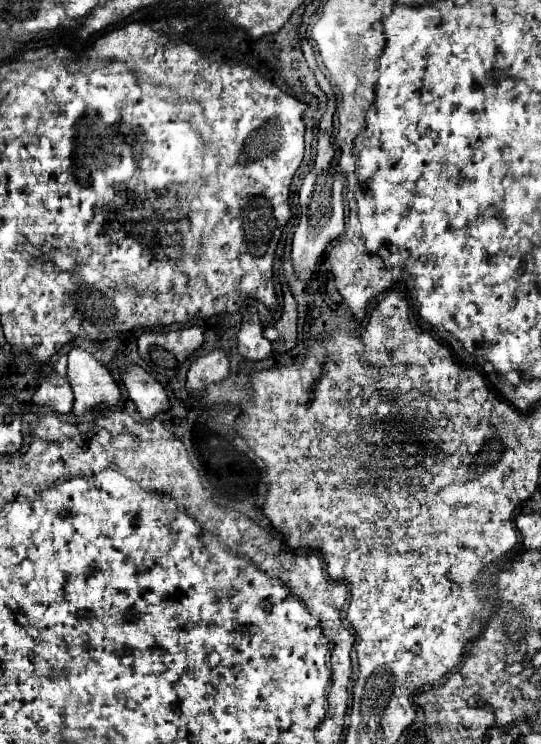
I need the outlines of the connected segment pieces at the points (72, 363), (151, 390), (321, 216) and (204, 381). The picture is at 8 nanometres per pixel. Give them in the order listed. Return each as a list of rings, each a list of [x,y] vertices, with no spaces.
[[[79,346],[71,348],[69,352],[67,378],[75,394],[75,416],[83,416],[95,408],[111,408],[121,398],[119,386],[109,370]]]
[[[129,366],[123,372],[121,380],[129,398],[135,402],[143,418],[151,418],[169,408],[169,400],[163,386],[141,366]]]
[[[319,140],[317,146],[317,158],[313,170],[305,176],[301,190],[299,190],[299,204],[301,204],[301,218],[299,226],[295,228],[293,236],[293,252],[291,260],[295,266],[295,272],[301,280],[309,280],[313,276],[313,270],[317,266],[319,256],[323,254],[325,246],[341,236],[345,226],[345,208],[343,208],[343,188],[345,188],[345,176],[337,170],[335,162],[331,162],[335,156],[333,144],[327,140]]]
[[[211,350],[205,356],[199,356],[187,374],[187,388],[189,390],[203,390],[209,382],[221,382],[229,376],[229,358],[225,350]]]

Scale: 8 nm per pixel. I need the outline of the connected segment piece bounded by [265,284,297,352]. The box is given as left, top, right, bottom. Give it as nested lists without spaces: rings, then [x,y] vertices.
[[[283,284],[283,310],[279,320],[265,328],[265,338],[273,344],[275,352],[287,352],[295,348],[297,340],[297,302],[287,284]]]

